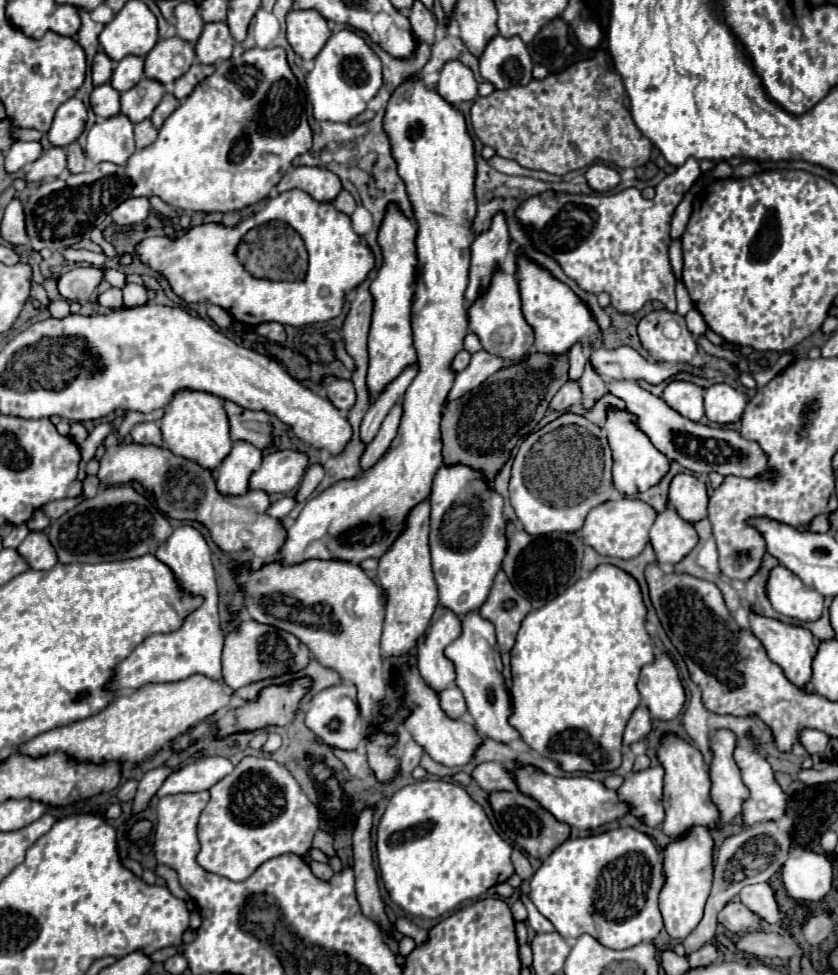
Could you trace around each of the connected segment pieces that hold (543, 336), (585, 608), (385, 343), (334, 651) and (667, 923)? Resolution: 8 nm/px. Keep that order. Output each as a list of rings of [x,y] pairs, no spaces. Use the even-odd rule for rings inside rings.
[[[518,257],[518,271],[516,271],[522,295],[522,311],[526,321],[532,325],[536,341],[534,349],[548,355],[564,355],[576,343],[582,347],[594,347],[600,335],[598,323],[592,317],[586,303],[582,303],[568,285],[554,279],[546,269],[538,267],[536,263],[528,261],[526,257]]]
[[[598,565],[596,569],[590,571],[588,577],[578,579],[570,589],[566,589],[564,593],[560,593],[558,597],[554,597],[554,601],[548,601],[542,609],[530,611],[526,615],[526,619],[522,621],[522,627],[518,631],[516,637],[516,645],[510,653],[510,663],[512,663],[512,699],[514,699],[514,711],[510,717],[510,725],[514,729],[518,729],[520,737],[526,741],[526,745],[530,745],[534,751],[538,751],[540,755],[546,755],[548,759],[554,759],[560,763],[560,769],[574,773],[574,771],[614,771],[620,767],[620,759],[622,759],[622,733],[624,727],[632,715],[632,711],[640,705],[640,693],[636,689],[638,677],[640,677],[640,669],[648,663],[654,661],[654,647],[650,641],[650,635],[646,631],[646,605],[642,601],[642,591],[640,585],[636,583],[636,579],[632,575],[628,575],[626,571],[622,571],[616,565]]]
[[[390,205],[386,217],[382,221],[378,243],[382,247],[384,263],[372,281],[374,295],[374,315],[372,329],[368,337],[370,351],[370,369],[368,369],[368,389],[372,393],[380,393],[392,379],[400,375],[400,371],[416,361],[416,349],[412,343],[412,327],[410,327],[410,307],[414,297],[414,279],[416,279],[416,229],[410,219],[406,219],[396,205]]]
[[[304,561],[302,565],[292,565],[292,567],[280,567],[280,563],[264,563],[258,571],[254,571],[252,567],[240,569],[238,583],[246,589],[248,597],[252,597],[252,619],[294,633],[302,643],[306,643],[306,647],[316,657],[316,661],[336,671],[344,681],[348,679],[350,683],[354,683],[358,691],[360,715],[364,717],[364,721],[366,723],[378,721],[380,707],[376,705],[386,697],[386,679],[388,679],[382,653],[380,653],[386,593],[374,579],[366,575],[366,571],[360,565],[346,563],[346,561]],[[350,597],[356,599],[354,615],[350,615],[344,607],[344,603]]]
[[[694,827],[682,839],[674,839],[664,851],[666,885],[660,893],[660,913],[664,929],[674,939],[686,939],[702,919],[712,887],[712,835],[706,827]]]

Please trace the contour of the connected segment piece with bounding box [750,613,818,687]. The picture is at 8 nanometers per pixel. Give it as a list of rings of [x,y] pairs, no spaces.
[[[756,613],[750,615],[750,629],[758,637],[758,641],[764,645],[770,661],[774,661],[784,671],[784,675],[788,677],[790,683],[794,683],[796,687],[808,687],[810,685],[812,659],[814,659],[814,653],[818,651],[818,645],[814,643],[814,635],[808,629],[796,627],[796,625],[786,625],[786,623],[780,623],[776,619],[756,615]]]

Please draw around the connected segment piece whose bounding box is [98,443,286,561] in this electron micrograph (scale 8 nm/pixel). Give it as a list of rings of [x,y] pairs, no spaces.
[[[118,443],[108,447],[100,459],[98,479],[104,485],[120,485],[130,481],[140,481],[154,497],[158,507],[172,519],[180,521],[200,521],[212,533],[214,543],[224,551],[250,549],[260,561],[274,559],[284,543],[284,529],[278,527],[278,519],[266,513],[270,497],[262,491],[250,491],[240,497],[226,497],[218,493],[212,471],[200,467],[196,461],[174,455],[166,447],[156,445],[134,445]]]

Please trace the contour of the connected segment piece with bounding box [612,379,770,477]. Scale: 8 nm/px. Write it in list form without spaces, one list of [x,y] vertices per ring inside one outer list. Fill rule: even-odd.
[[[614,381],[614,397],[622,399],[626,405],[624,409],[634,415],[634,421],[642,433],[646,433],[652,441],[652,445],[662,451],[668,459],[680,463],[682,467],[696,471],[696,473],[710,473],[716,471],[720,475],[738,475],[738,477],[754,477],[754,475],[766,475],[770,477],[766,469],[766,455],[754,441],[746,441],[736,431],[726,427],[708,427],[694,423],[680,413],[676,413],[672,407],[666,405],[662,397],[652,395],[650,391],[642,389],[636,381]]]

